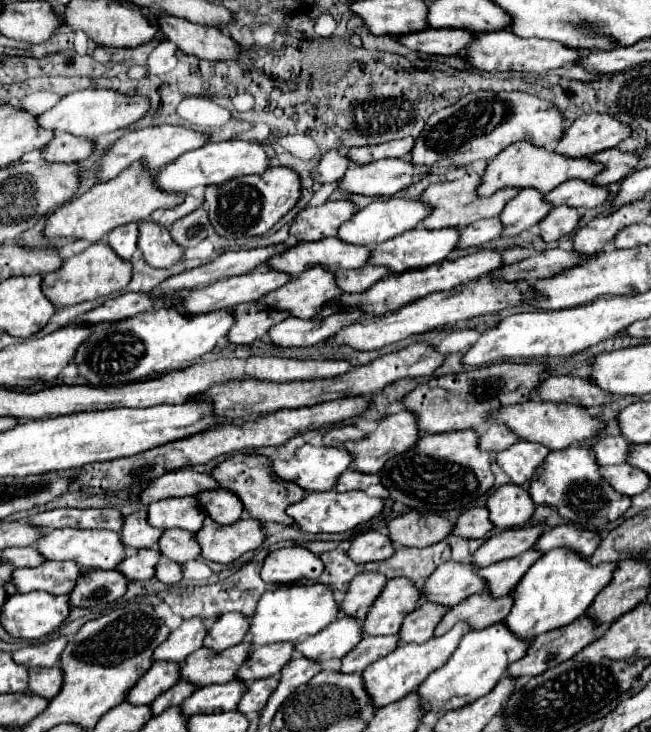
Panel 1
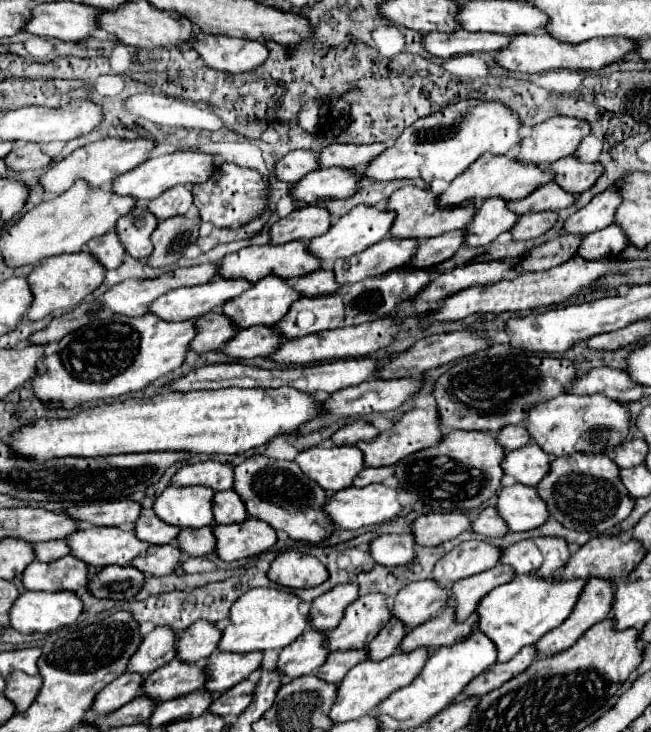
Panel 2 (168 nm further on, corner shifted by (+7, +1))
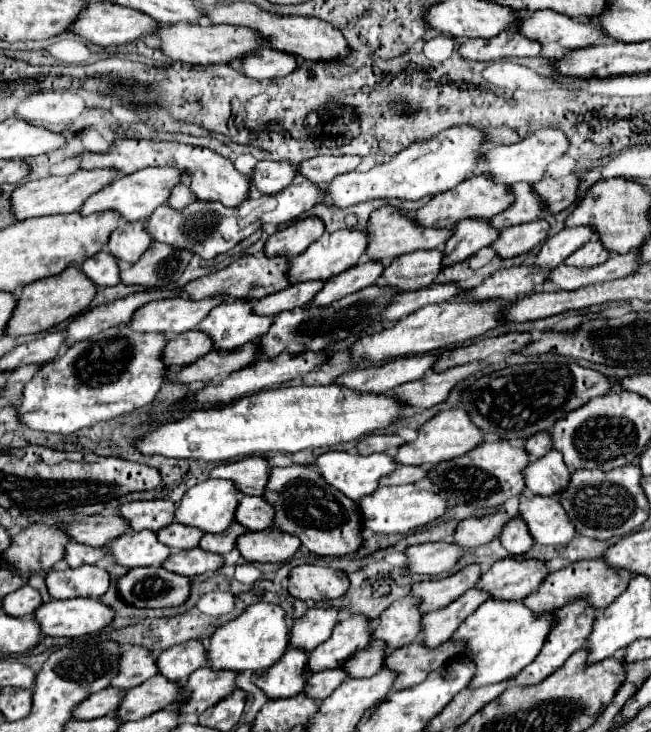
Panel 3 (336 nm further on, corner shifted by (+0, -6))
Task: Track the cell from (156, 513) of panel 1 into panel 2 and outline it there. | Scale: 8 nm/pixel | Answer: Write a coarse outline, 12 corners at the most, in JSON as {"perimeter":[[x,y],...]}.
{"perimeter":[[169,486],[155,514],[179,528],[213,524],[209,486]]}

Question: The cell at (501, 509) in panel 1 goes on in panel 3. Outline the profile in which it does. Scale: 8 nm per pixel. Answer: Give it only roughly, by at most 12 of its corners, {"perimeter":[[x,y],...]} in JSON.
{"perimeter":[[520,495],[520,517],[536,543],[566,545],[574,525],[556,495]]}

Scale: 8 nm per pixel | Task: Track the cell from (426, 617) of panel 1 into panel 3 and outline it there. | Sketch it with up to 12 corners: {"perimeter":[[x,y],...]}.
{"perimeter":[[370,641],[344,663],[350,677],[372,677],[386,649]]}

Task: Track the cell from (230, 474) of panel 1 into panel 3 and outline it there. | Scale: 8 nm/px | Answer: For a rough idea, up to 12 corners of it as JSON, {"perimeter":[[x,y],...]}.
{"perimeter":[[314,467],[272,469],[274,527],[316,555],[360,543],[356,501]]}

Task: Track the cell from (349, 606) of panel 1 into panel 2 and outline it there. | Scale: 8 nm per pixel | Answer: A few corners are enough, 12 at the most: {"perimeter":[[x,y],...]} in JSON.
{"perimeter":[[343,584],[315,598],[309,626],[333,630],[343,610],[357,600],[355,584]]}

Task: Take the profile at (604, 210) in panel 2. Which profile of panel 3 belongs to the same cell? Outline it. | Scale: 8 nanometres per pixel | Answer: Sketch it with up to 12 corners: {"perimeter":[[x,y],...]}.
{"perimeter":[[588,225],[548,237],[536,265],[554,269],[598,237]]}

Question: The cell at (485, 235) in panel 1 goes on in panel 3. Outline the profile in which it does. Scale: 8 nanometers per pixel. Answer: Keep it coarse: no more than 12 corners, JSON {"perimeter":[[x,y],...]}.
{"perimeter":[[442,251],[394,259],[378,279],[400,291],[436,281]]}

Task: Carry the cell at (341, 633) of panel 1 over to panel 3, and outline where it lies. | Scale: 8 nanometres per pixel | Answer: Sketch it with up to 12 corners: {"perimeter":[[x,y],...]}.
{"perimeter":[[292,647],[252,681],[272,699],[294,697],[310,677],[306,651]]}

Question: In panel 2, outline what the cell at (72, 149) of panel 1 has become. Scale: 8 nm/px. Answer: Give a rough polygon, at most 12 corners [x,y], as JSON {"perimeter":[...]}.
{"perimeter":[[15,144],[3,160],[13,172],[47,168],[39,144]]}

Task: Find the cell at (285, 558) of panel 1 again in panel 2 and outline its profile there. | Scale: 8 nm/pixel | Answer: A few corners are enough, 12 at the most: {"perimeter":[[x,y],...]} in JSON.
{"perimeter":[[287,550],[273,560],[271,582],[295,590],[323,584],[317,558]]}

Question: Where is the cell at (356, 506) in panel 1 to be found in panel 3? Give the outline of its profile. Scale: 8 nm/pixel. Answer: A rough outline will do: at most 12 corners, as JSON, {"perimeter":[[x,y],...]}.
{"perimeter":[[414,485],[378,487],[358,501],[374,533],[410,533],[446,501]]}

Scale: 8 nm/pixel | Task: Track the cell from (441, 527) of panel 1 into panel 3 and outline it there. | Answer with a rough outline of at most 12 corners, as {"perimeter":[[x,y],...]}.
{"perimeter":[[506,513],[468,517],[454,529],[452,543],[462,549],[498,537]]}

